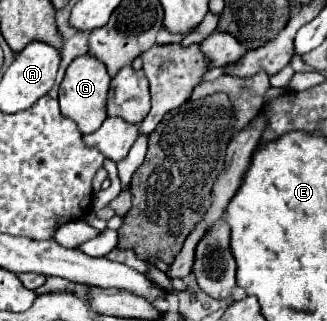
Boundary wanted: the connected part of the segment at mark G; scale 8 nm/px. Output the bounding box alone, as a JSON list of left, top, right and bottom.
[60,54,108,134]

